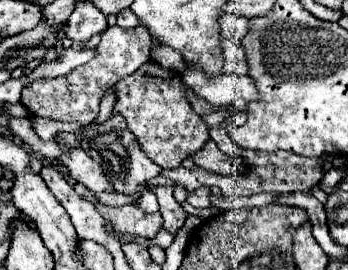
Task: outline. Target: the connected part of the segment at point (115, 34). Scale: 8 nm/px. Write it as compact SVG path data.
M112 26L102 34L102 40L96 48L96 56L90 62L58 78L36 78L28 82L22 88L20 102L34 116L52 118L60 122L76 122L80 126L92 124L100 112L98 106L100 106L102 94L122 78L136 72L142 64L146 64L150 60L150 50L152 50L152 36L144 26L138 26L134 30Z

